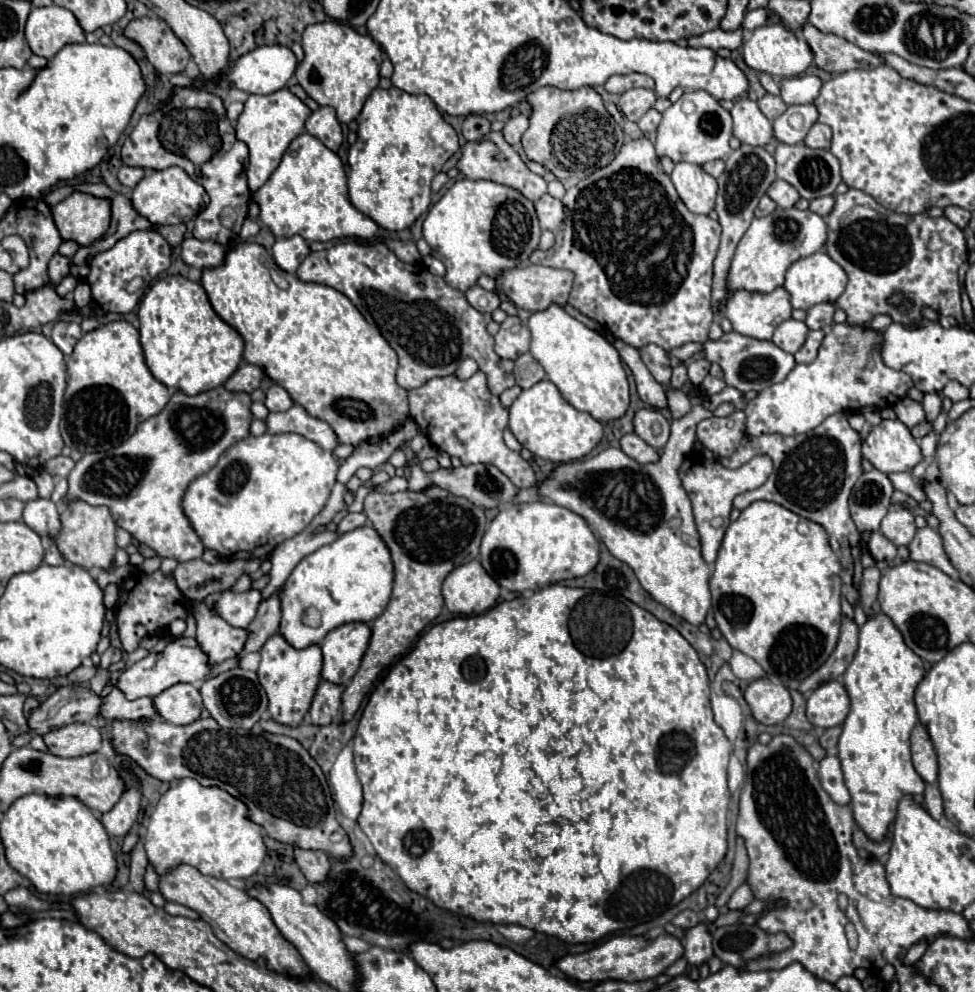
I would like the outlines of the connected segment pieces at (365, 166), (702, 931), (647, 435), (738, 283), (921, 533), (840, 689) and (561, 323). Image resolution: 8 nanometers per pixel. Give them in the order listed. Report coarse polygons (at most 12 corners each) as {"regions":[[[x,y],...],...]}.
{"regions":[[[376,88],[348,152],[354,208],[390,232],[458,152],[436,104]],[[706,922],[688,928],[684,958],[700,968],[712,958]],[[642,408],[634,416],[634,432],[660,450],[670,422],[660,410]],[[796,208],[754,218],[726,276],[768,294],[826,244],[826,222]],[[920,528],[908,544],[910,558],[958,578],[942,538],[932,528]],[[836,680],[816,688],[806,702],[812,726],[840,726],[850,700]],[[556,304],[534,312],[530,354],[576,410],[626,414],[616,348]]]}

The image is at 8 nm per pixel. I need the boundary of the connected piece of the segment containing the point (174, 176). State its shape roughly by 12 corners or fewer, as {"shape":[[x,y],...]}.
{"shape":[[182,168],[146,172],[132,206],[152,224],[182,224],[208,194]]}

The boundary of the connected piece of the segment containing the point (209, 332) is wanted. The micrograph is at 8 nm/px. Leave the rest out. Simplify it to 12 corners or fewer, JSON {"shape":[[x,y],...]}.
{"shape":[[184,276],[140,302],[152,376],[188,396],[222,386],[244,340]]}

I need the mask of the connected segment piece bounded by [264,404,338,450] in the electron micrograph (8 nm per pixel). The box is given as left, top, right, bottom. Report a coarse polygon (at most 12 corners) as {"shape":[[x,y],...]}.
{"shape":[[294,404],[286,412],[270,412],[270,434],[294,432],[324,450],[338,444],[324,420],[308,416]]}

